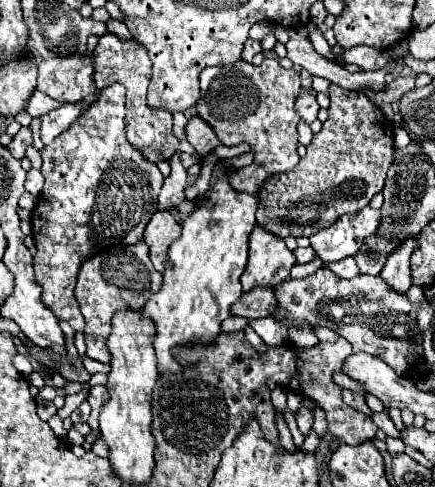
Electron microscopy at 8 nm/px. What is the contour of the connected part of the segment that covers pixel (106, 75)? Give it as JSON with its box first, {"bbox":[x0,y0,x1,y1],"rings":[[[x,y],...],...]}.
{"bbox":[93,34,195,162],"rings":[[[103,34],[99,38],[99,44],[95,48],[95,64],[93,64],[95,72],[93,72],[93,80],[97,88],[107,86],[107,82],[121,82],[127,88],[127,116],[125,116],[125,130],[127,130],[127,140],[143,150],[145,158],[151,162],[159,162],[159,160],[169,160],[169,156],[175,150],[181,150],[191,155],[195,154],[194,148],[186,141],[179,141],[173,132],[173,118],[171,112],[167,110],[159,110],[159,108],[151,108],[147,104],[147,86],[149,86],[149,78],[151,78],[151,60],[147,54],[147,48],[143,44],[139,44],[135,38],[123,40],[117,34]]]}

